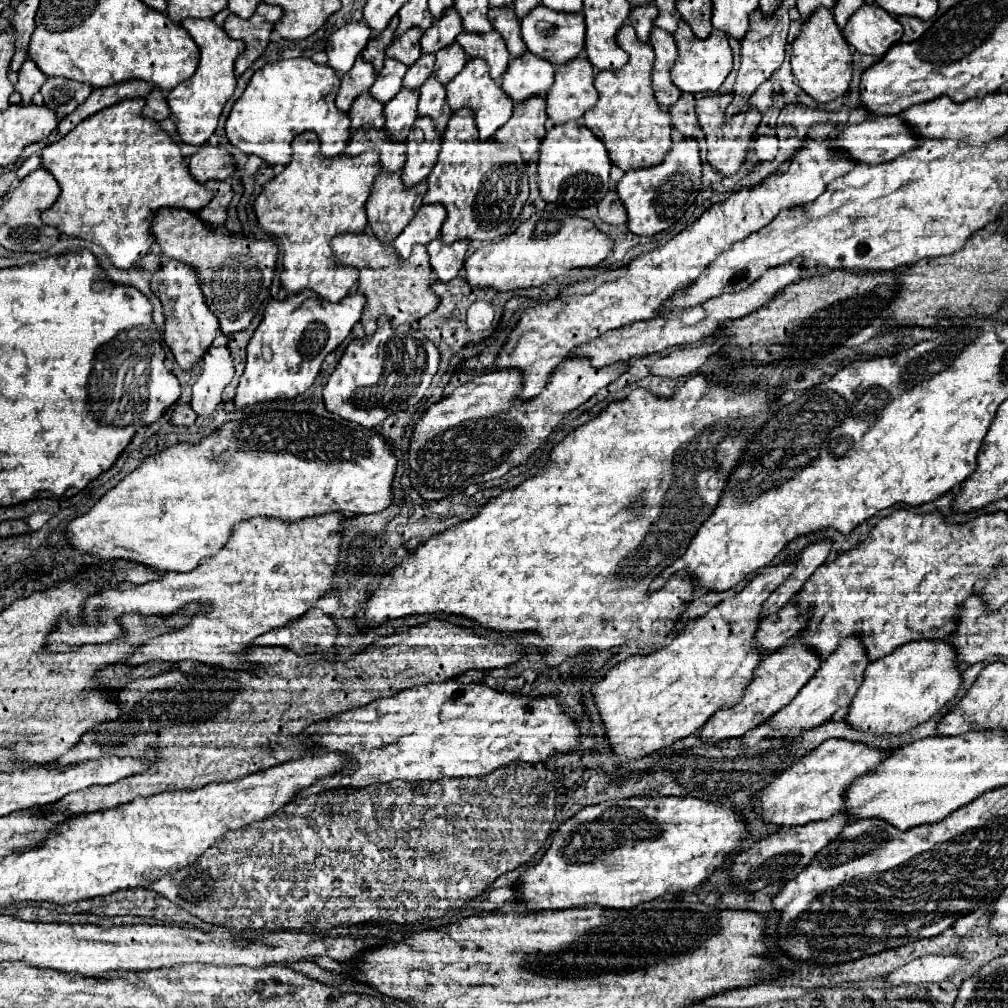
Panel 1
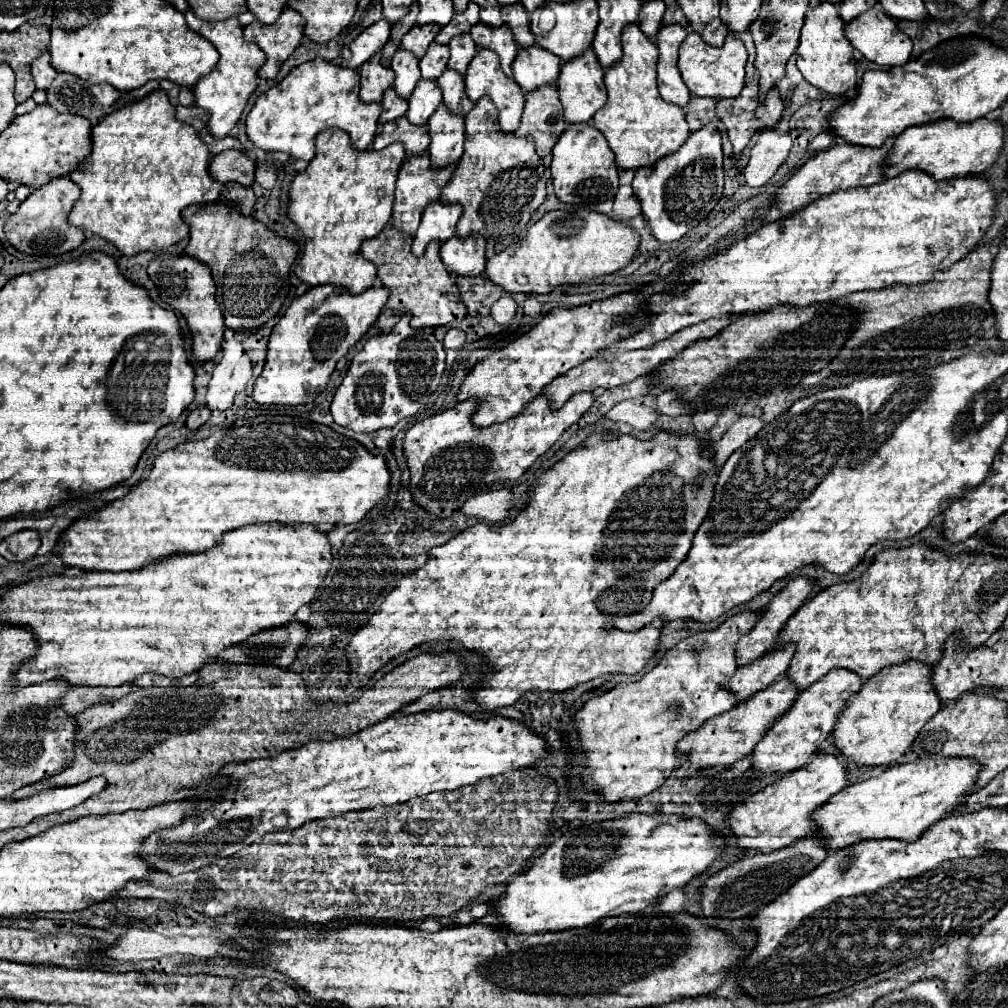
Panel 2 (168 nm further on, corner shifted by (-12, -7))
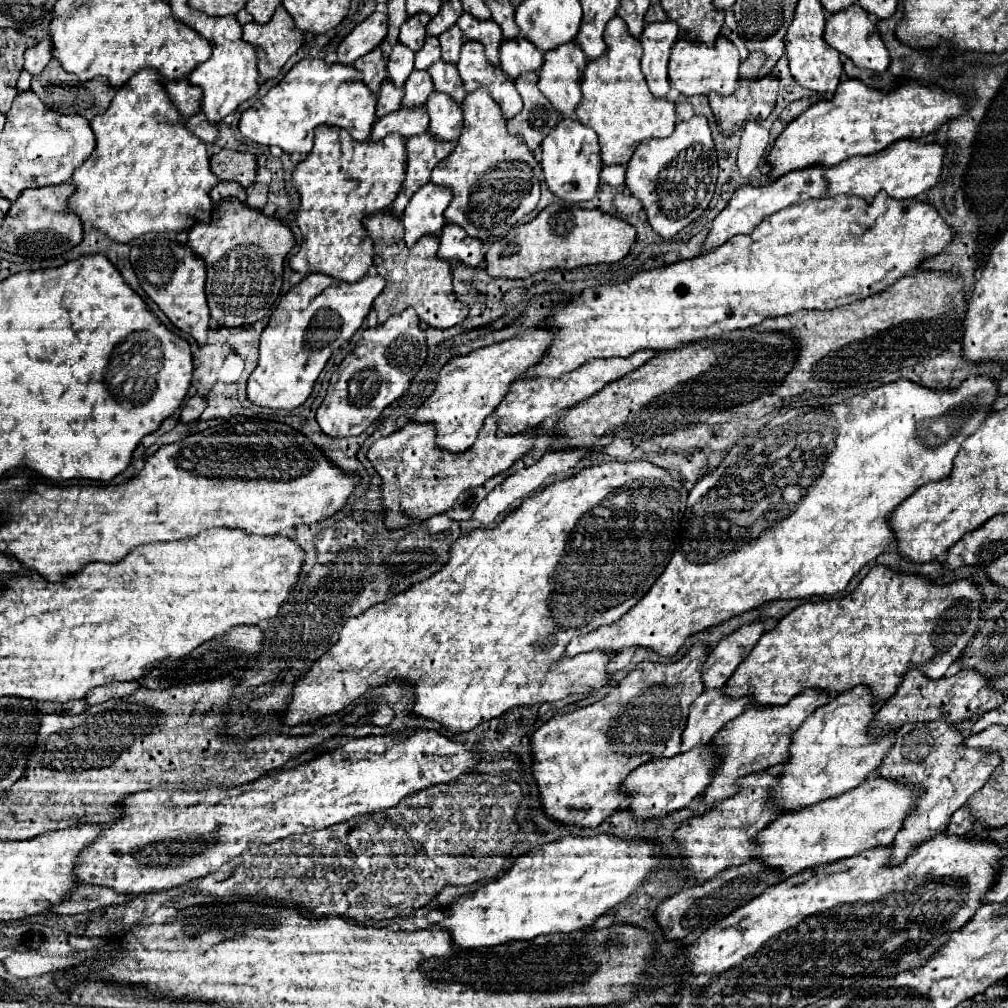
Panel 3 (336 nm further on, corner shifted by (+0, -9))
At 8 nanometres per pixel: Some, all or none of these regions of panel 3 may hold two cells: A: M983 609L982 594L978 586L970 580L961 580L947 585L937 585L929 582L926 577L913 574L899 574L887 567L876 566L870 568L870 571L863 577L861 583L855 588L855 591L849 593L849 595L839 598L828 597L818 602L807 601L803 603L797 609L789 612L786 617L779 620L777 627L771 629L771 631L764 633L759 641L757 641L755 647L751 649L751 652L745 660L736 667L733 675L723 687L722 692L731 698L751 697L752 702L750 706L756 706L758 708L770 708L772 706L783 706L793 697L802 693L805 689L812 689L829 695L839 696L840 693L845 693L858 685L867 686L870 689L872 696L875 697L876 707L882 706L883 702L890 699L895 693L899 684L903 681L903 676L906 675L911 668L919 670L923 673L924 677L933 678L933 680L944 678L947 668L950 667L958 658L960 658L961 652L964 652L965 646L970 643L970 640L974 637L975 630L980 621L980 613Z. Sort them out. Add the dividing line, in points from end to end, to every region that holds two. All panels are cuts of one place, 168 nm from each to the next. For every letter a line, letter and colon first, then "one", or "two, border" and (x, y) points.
A: one

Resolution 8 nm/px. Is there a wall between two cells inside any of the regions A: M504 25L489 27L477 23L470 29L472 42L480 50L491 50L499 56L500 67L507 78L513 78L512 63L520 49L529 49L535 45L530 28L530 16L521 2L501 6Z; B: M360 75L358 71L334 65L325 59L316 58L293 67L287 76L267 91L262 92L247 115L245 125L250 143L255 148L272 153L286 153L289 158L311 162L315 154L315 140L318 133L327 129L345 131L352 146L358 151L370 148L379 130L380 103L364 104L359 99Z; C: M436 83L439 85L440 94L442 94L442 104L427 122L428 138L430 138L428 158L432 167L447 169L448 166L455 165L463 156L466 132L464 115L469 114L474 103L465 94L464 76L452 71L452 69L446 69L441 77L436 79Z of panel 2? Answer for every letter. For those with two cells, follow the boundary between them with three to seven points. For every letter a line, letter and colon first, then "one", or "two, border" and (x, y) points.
A: two, border (504, 25), (511, 31), (514, 41), (520, 48)
B: one
C: two, border (443, 103), (451, 113), (463, 116)

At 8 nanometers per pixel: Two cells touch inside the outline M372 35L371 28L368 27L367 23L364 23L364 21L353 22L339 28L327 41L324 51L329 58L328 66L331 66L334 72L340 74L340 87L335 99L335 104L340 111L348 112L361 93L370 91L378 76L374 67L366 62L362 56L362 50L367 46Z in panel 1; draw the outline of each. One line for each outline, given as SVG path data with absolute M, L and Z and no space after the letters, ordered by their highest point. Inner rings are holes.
M364 21L339 28L329 37L324 50L329 58L328 66L340 75L350 72L372 35L371 28Z
M358 56L347 74L340 75L340 87L335 104L340 111L348 112L353 102L361 93L370 91L372 84L375 83L376 77L374 67L363 56Z

